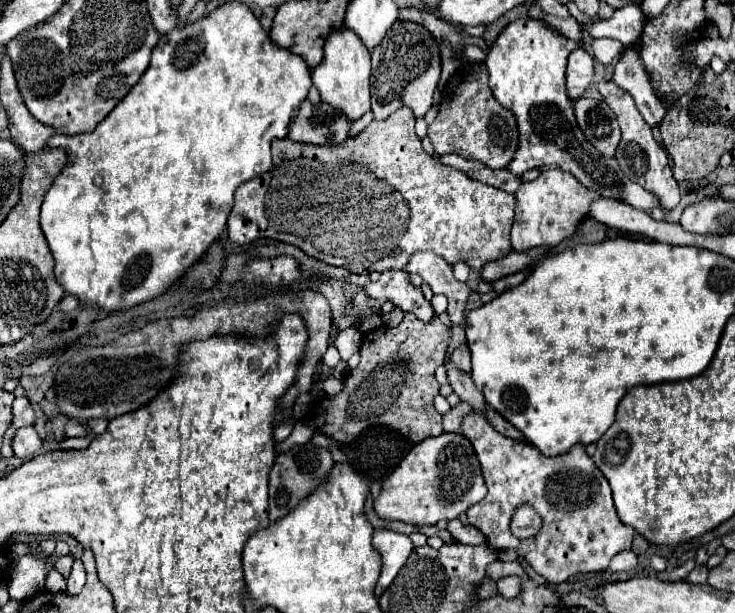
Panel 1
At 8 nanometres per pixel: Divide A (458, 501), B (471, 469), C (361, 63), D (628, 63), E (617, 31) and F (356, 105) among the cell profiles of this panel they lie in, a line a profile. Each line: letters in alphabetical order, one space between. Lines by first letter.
A B
C F
D
E

